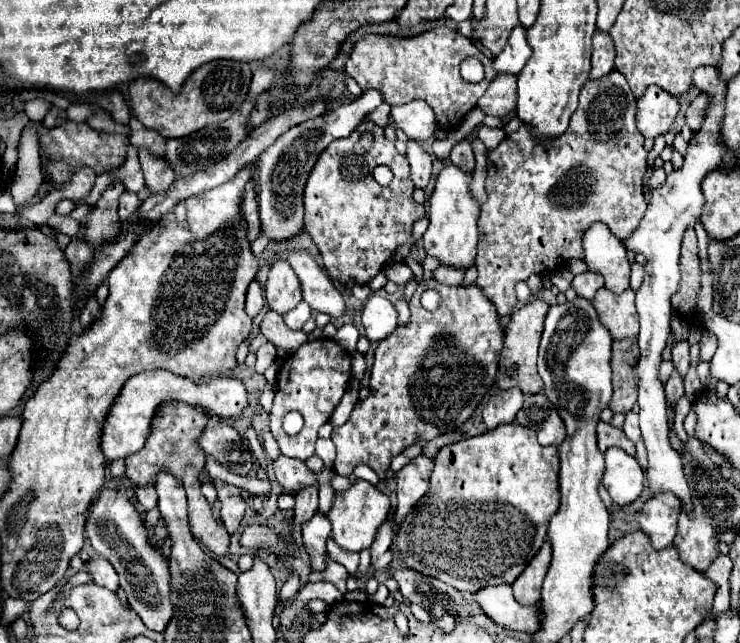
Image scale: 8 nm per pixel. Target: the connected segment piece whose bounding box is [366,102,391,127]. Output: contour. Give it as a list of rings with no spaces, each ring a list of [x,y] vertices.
[[[384,102],[382,105],[377,107],[374,111],[369,113],[366,117],[367,120],[371,120],[380,127],[385,127],[388,124],[383,124],[388,121],[391,105]]]

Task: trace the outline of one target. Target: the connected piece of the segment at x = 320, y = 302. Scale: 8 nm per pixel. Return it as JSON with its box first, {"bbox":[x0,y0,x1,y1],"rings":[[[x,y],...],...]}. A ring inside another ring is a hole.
{"bbox":[288,249,344,317],"rings":[[[294,249],[288,253],[288,263],[296,271],[304,301],[320,311],[328,313],[330,317],[340,317],[344,313],[344,301],[338,289],[332,285],[326,271],[314,261],[314,257],[304,249]]]}

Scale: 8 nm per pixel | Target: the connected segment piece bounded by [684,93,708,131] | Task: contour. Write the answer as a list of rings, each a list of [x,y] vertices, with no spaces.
[[[700,93],[686,109],[686,125],[692,129],[692,131],[698,131],[700,129],[700,123],[702,123],[702,117],[704,117],[704,109],[706,109],[706,103],[708,97],[704,93]]]

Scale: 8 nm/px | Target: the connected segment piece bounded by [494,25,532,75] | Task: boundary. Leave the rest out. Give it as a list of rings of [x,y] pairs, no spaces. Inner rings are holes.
[[[516,25],[512,29],[512,35],[504,47],[504,51],[494,59],[496,73],[514,73],[518,75],[522,67],[526,65],[528,57],[532,53],[532,47],[526,39],[526,29],[522,25]]]

